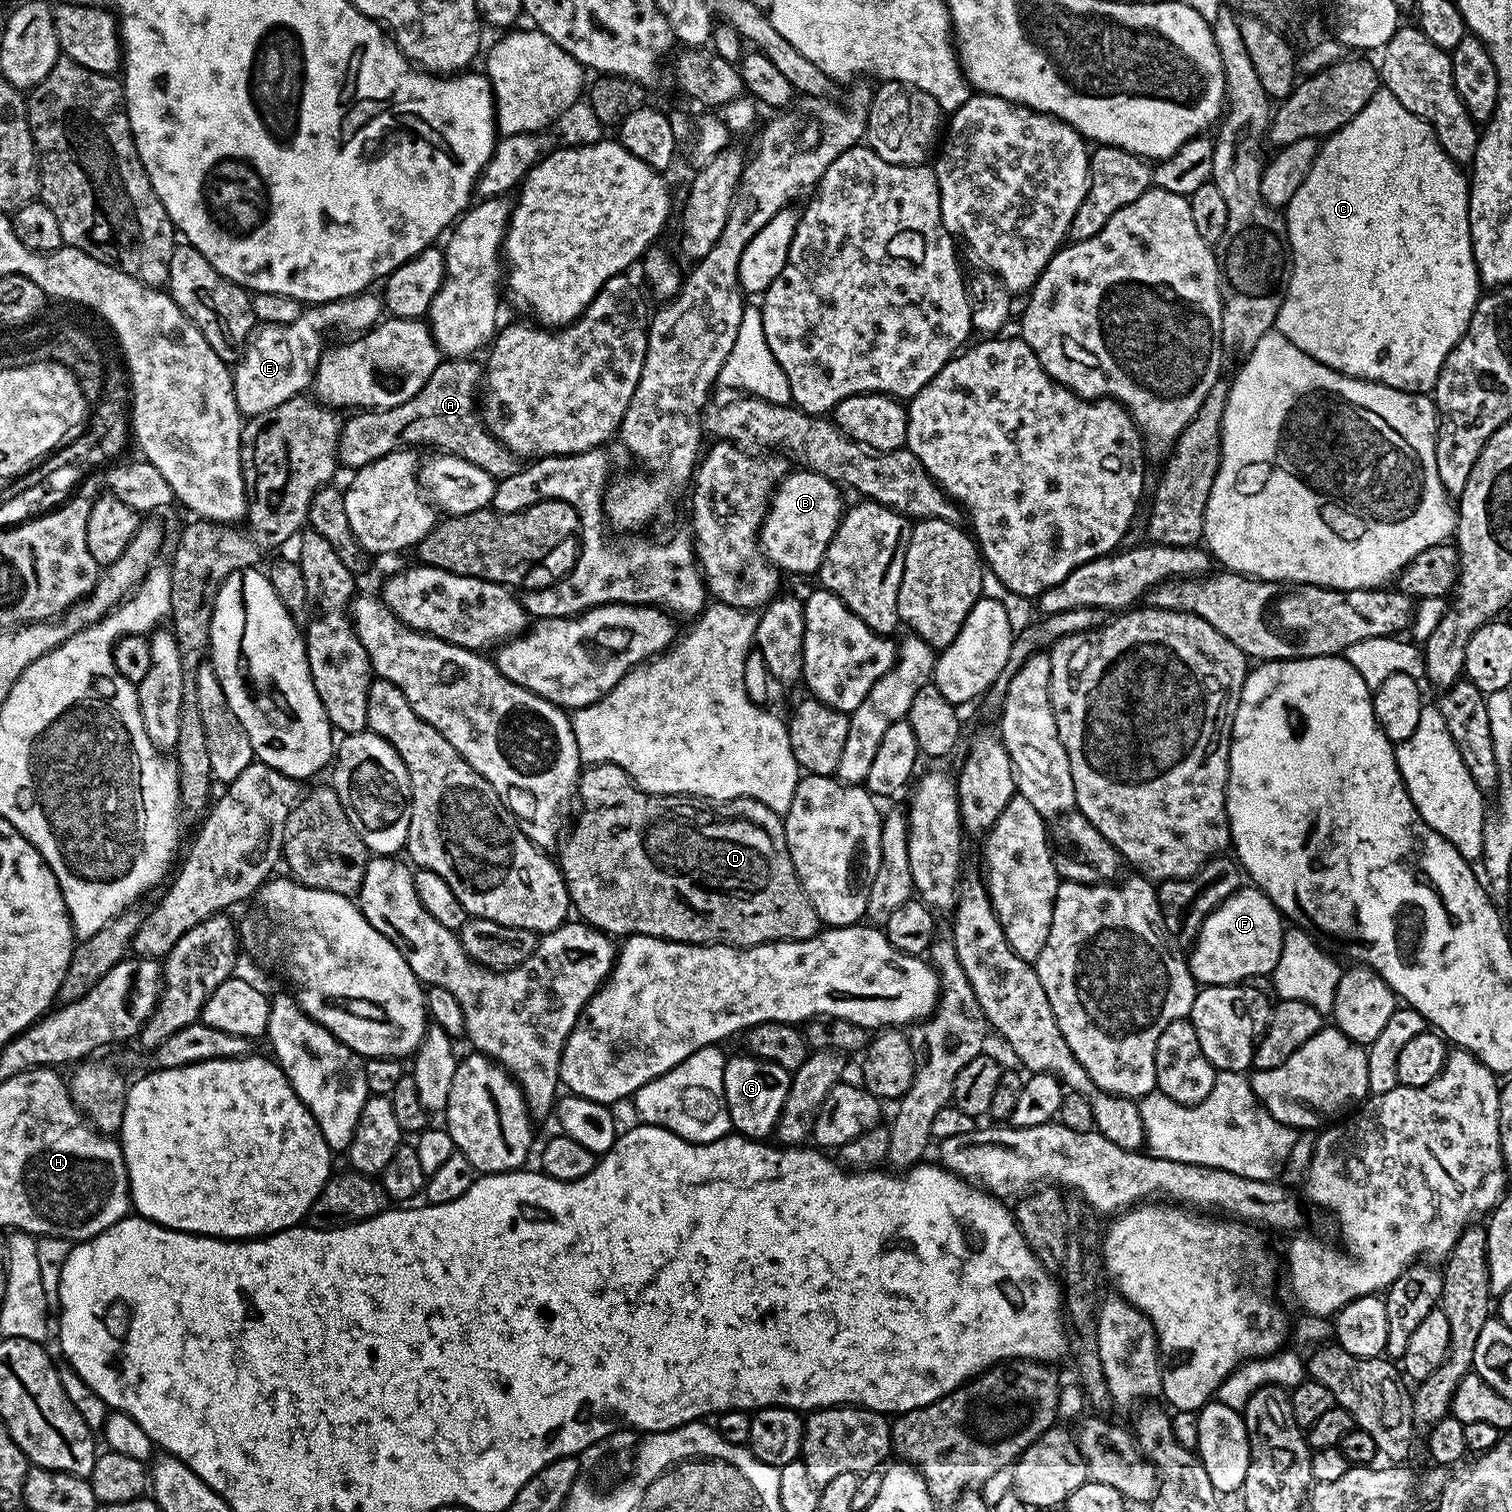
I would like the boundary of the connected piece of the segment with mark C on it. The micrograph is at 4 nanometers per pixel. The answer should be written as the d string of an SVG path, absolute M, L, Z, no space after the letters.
M1377 90L1374 98L1370 98L1370 102L1366 102L1366 106L1362 106L1362 110L1358 110L1358 114L1354 114L1354 118L1350 122L1346 122L1346 126L1342 126L1337 132L1332 133L1319 145L1316 160L1312 163L1312 169L1306 174L1306 178L1302 182L1302 186L1298 186L1298 190L1292 195L1292 200L1286 205L1286 223L1288 225L1288 246L1290 249L1290 275L1288 277L1288 293L1284 295L1284 301L1280 307L1280 313L1276 319L1276 328L1290 342L1294 342L1294 346L1298 346L1298 350L1302 350L1306 354L1310 354L1310 358L1314 358L1318 362L1322 362L1326 366L1330 366L1334 370L1338 370L1347 376L1353 376L1359 380L1369 380L1370 382L1378 382L1390 386L1394 390L1406 390L1407 392L1431 393L1435 389L1438 382L1438 374L1440 367L1446 362L1446 358L1450 354L1450 350L1454 350L1454 346L1462 338L1462 334L1468 328L1470 318L1476 309L1476 301L1482 295L1482 285L1480 275L1476 273L1476 263L1474 262L1474 250L1472 249L1472 239L1470 238L1470 210L1468 209L1468 189L1470 180L1467 175L1462 173L1461 165L1455 160L1451 160L1444 150L1438 138L1434 134L1434 130L1425 120L1418 118L1414 114L1410 114L1410 110L1406 110L1406 106L1402 106L1402 102L1398 102L1398 98L1394 98L1394 94L1390 94L1387 90Z

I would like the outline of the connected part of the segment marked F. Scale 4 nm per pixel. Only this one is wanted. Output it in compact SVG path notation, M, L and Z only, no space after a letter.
M1242 886L1230 898L1223 900L1204 919L1200 932L1190 945L1187 953L1188 969L1197 985L1234 984L1247 976L1271 977L1282 954L1282 942L1286 931L1280 911L1270 902L1261 888Z

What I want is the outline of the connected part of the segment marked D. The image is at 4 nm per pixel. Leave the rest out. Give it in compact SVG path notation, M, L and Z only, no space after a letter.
M594 764L580 773L578 785L578 812L580 817L572 828L572 836L565 835L558 845L558 867L568 887L571 907L589 928L597 928L613 938L629 936L653 936L673 940L679 944L728 944L732 948L757 948L774 940L805 940L821 931L822 921L809 902L794 870L794 862L788 853L784 837L784 821L781 813L770 810L754 798L738 798L723 802L701 802L696 798L678 796L649 796L637 788L622 769L613 764Z

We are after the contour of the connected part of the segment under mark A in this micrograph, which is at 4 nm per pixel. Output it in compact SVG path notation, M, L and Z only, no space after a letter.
M444 358L430 374L426 386L410 398L410 402L402 402L402 406L382 408L379 410L360 410L349 420L343 421L340 429L340 445L336 451L339 463L344 464L349 470L364 468L370 462L382 458L386 454L397 450L408 450L412 444L433 444L433 449L449 456L457 456L466 462L474 462L474 466L482 466L486 474L490 474L493 480L499 482L510 478L510 474L518 474L522 464L516 453L511 452L501 440L497 440L484 426L481 413L478 411L478 393L482 388L482 368L476 365L472 358Z

